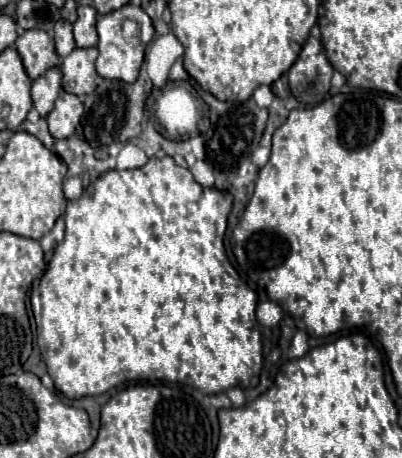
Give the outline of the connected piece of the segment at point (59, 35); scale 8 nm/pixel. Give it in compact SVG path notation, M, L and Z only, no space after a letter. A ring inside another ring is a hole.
M58 20L58 24L54 26L54 42L56 42L56 52L60 58L68 56L76 44L74 44L74 36L72 36L72 24L66 20Z

